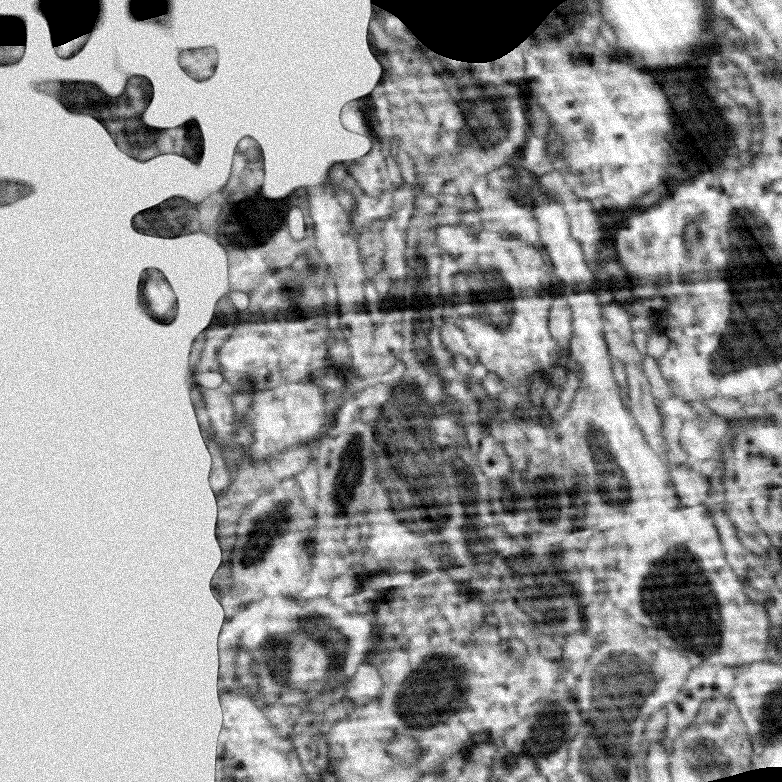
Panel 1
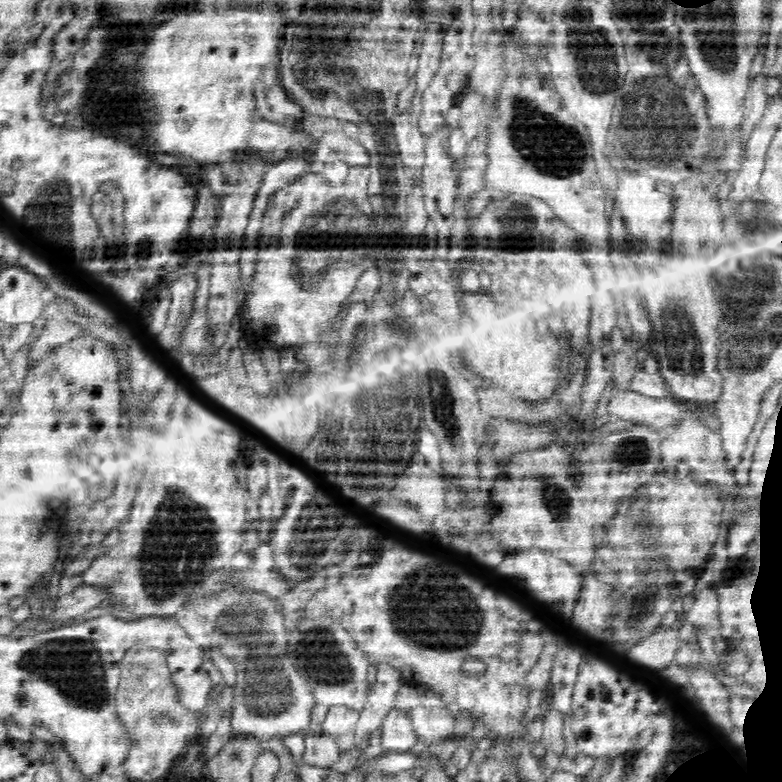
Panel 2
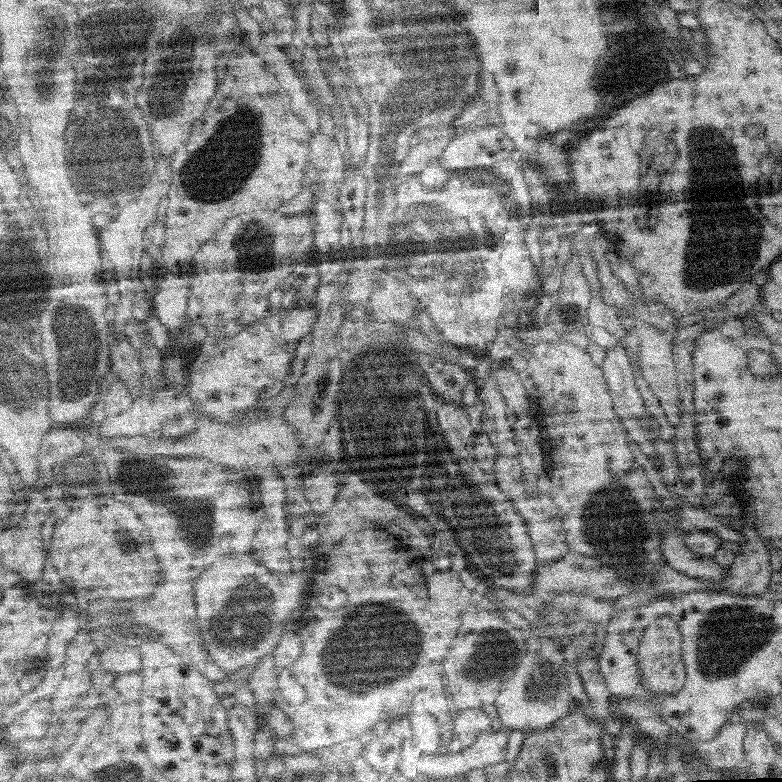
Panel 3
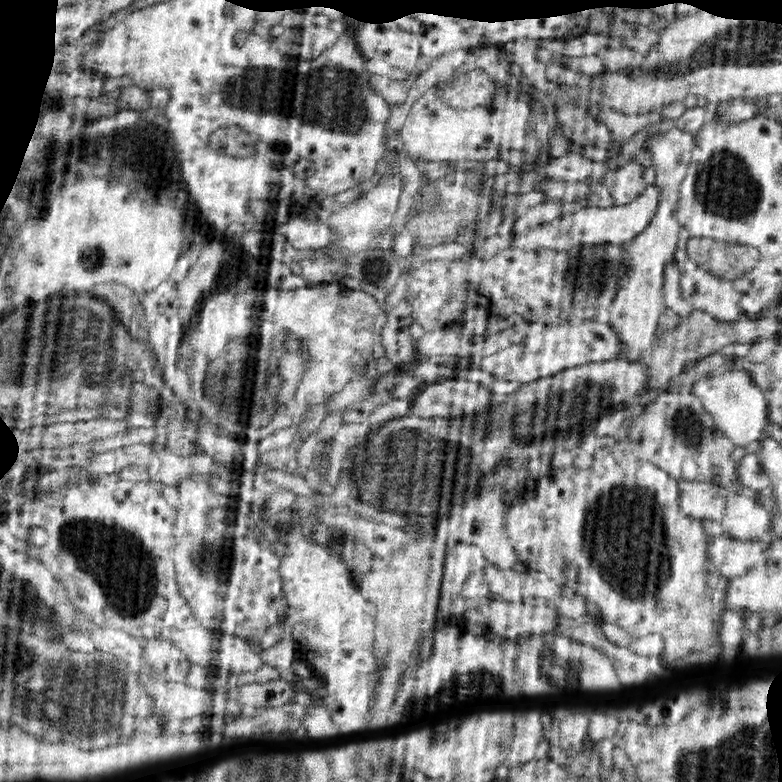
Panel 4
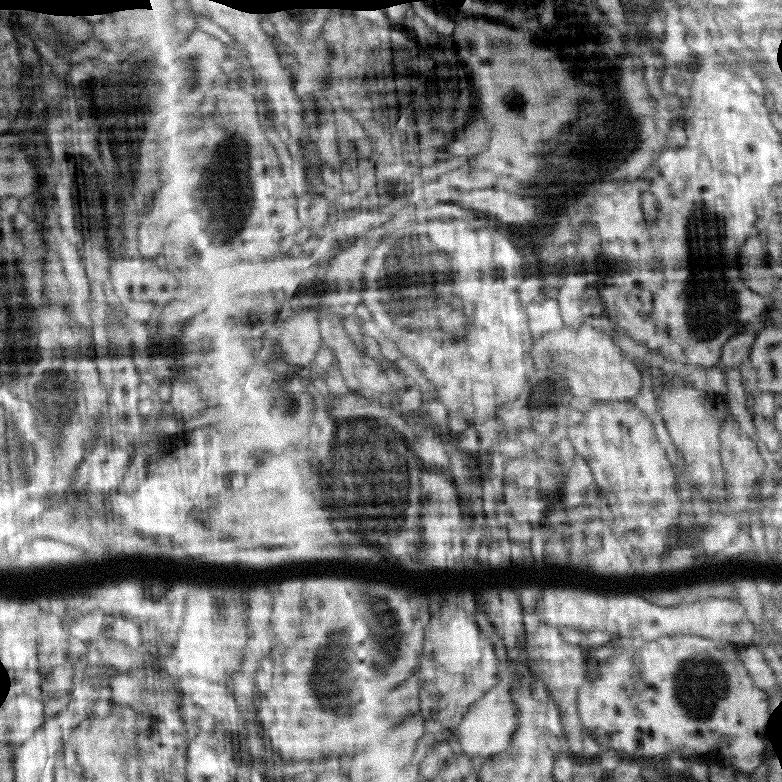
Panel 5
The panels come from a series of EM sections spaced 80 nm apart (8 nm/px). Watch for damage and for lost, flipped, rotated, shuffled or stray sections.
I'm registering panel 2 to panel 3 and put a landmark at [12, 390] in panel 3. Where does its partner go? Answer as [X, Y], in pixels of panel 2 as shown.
[747, 361]

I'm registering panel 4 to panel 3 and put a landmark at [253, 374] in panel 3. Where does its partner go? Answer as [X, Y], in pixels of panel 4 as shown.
[331, 590]

